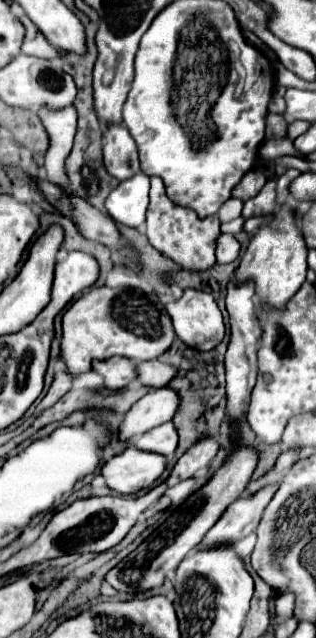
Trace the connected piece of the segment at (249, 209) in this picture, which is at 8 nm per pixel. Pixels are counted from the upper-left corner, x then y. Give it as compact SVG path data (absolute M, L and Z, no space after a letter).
M269 179L267 185L261 189L261 193L243 205L243 217L255 217L255 215L269 215L275 211L275 179Z

